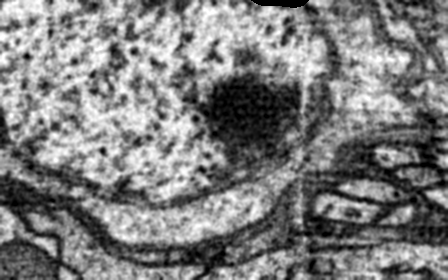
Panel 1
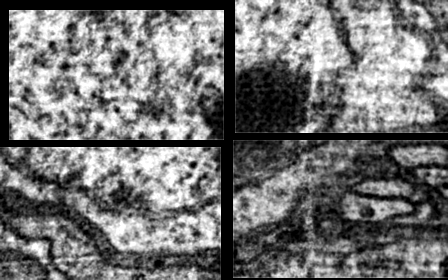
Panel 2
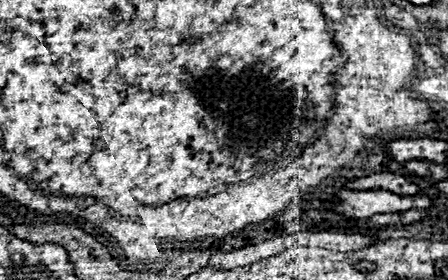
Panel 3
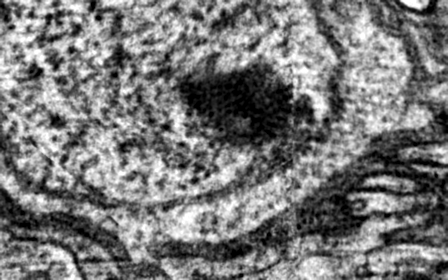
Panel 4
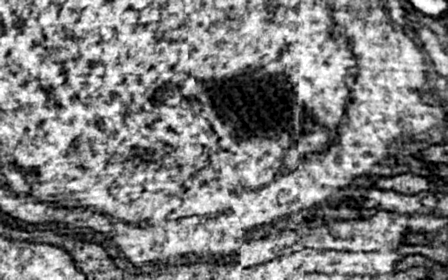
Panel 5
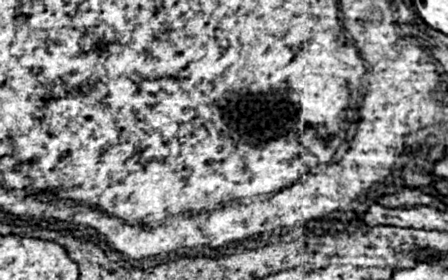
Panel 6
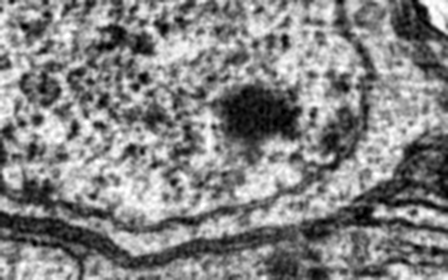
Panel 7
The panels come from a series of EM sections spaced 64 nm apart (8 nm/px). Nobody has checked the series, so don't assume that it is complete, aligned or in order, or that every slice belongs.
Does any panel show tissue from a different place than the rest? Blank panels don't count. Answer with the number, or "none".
none

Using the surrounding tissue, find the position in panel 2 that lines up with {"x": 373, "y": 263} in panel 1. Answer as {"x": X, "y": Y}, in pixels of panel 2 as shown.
{"x": 383, "y": 257}

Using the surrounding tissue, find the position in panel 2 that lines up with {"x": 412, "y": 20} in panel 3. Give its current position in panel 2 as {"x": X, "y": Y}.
{"x": 430, "y": 17}

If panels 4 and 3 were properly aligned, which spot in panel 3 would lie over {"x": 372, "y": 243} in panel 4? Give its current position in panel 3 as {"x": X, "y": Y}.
{"x": 374, "y": 243}

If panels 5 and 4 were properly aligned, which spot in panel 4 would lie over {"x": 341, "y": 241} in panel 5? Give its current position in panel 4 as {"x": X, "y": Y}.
{"x": 335, "y": 246}

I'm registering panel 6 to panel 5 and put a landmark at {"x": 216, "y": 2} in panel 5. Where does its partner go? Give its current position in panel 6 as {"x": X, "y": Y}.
{"x": 218, "y": 10}

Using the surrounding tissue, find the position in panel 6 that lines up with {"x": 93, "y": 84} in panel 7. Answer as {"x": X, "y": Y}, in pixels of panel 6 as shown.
{"x": 94, "y": 85}

